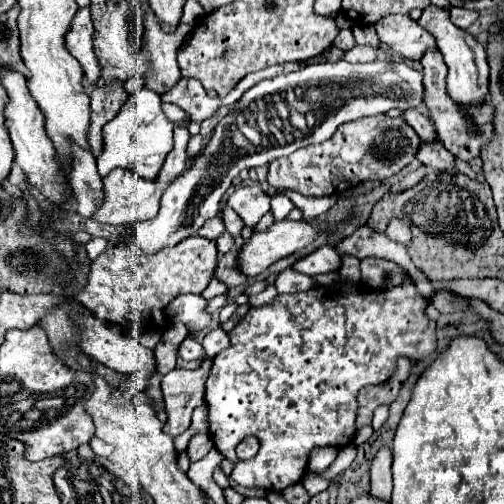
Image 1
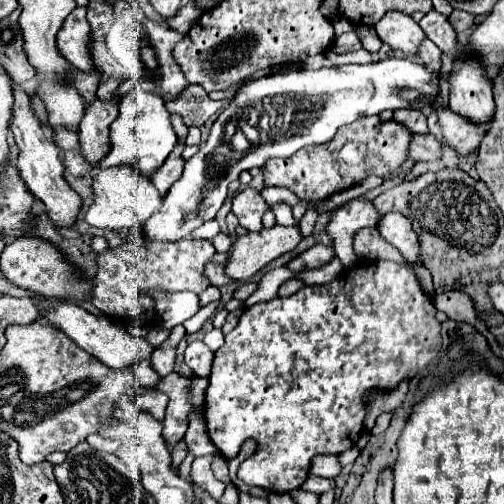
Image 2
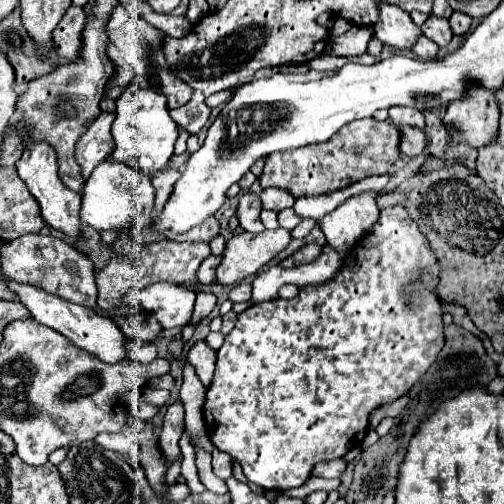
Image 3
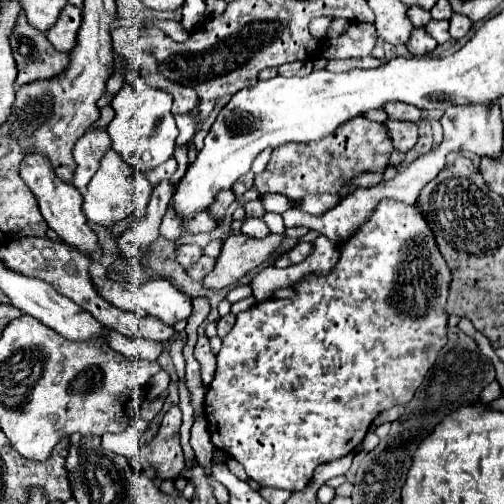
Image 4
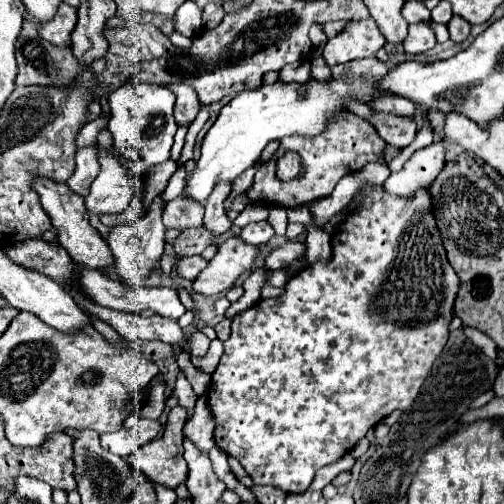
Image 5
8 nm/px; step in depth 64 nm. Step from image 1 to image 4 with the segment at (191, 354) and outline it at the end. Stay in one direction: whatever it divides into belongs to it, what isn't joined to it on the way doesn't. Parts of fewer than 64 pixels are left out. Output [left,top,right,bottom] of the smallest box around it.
[194,336,216,386]

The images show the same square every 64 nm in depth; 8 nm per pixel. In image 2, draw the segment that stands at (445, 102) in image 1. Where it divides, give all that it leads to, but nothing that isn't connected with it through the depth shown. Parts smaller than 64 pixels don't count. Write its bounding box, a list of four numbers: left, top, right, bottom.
[418,38,484,154]

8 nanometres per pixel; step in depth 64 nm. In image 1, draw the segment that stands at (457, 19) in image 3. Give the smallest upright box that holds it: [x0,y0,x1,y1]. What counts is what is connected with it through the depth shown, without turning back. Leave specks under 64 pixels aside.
[450,8,478,28]

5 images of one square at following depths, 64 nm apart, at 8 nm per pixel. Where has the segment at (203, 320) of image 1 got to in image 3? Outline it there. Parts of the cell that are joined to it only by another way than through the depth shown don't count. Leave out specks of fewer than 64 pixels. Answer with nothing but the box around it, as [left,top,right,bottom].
[122,282,196,328]

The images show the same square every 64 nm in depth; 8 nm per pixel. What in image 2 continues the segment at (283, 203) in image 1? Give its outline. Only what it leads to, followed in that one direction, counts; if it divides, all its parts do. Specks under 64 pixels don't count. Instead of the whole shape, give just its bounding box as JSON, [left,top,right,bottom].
[274,204,296,226]

